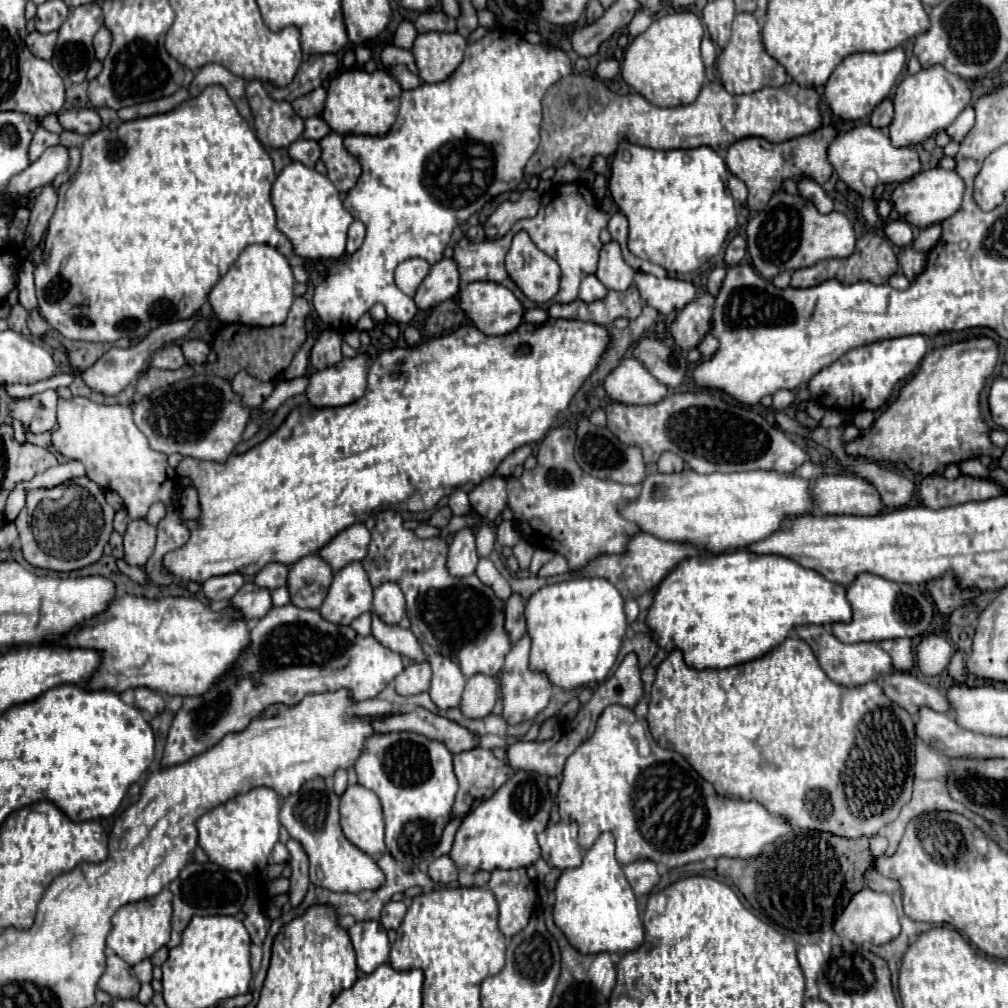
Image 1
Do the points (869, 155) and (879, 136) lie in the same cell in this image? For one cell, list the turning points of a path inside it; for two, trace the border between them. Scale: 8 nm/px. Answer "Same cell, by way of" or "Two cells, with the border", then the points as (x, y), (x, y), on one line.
Same cell, by way of (881, 145)

